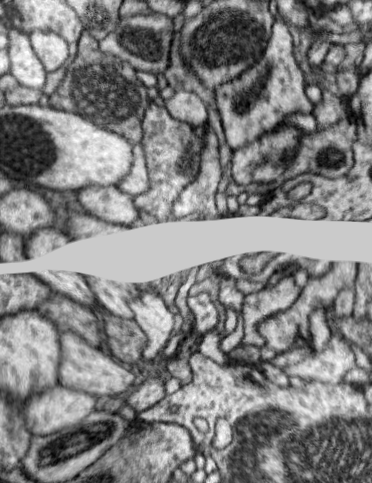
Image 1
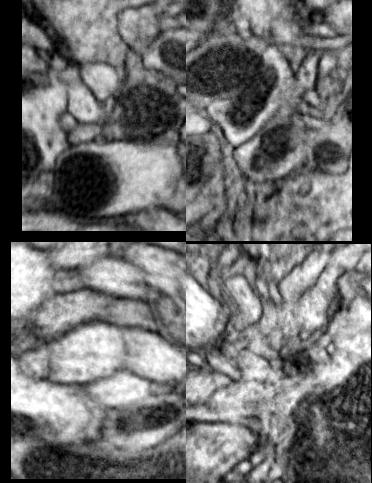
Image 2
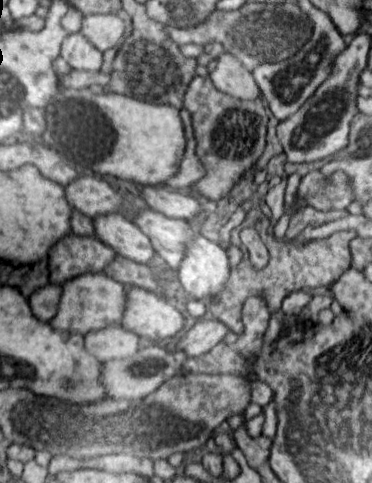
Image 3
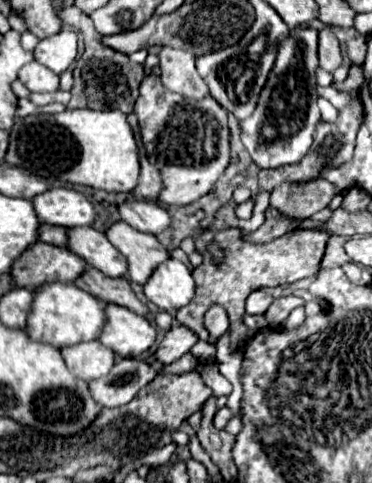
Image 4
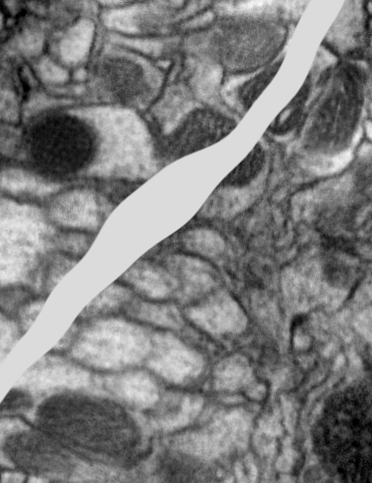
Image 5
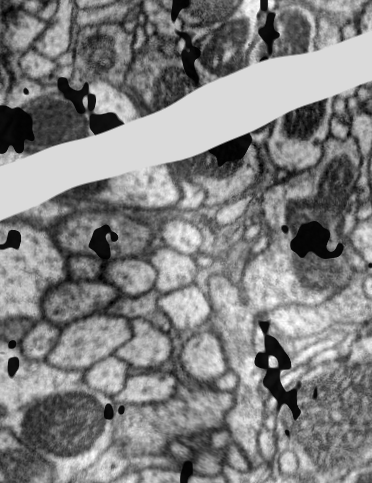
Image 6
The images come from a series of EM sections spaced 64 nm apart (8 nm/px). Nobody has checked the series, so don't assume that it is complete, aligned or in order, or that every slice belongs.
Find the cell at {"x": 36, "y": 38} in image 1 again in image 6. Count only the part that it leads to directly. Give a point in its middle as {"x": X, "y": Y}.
{"x": 55, "y": 42}

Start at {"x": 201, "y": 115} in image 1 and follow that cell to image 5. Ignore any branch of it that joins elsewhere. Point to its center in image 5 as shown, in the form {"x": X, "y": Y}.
{"x": 205, "y": 76}

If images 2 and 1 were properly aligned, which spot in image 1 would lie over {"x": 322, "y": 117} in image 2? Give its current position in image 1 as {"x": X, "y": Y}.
{"x": 327, "y": 121}

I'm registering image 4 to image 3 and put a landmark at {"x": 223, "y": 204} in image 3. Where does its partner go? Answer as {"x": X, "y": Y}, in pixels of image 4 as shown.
{"x": 177, "y": 214}

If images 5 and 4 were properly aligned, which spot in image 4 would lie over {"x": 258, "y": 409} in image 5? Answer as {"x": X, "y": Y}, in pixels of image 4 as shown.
{"x": 208, "y": 371}

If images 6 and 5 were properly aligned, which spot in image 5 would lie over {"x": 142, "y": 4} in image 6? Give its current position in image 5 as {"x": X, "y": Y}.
{"x": 181, "y": 46}

